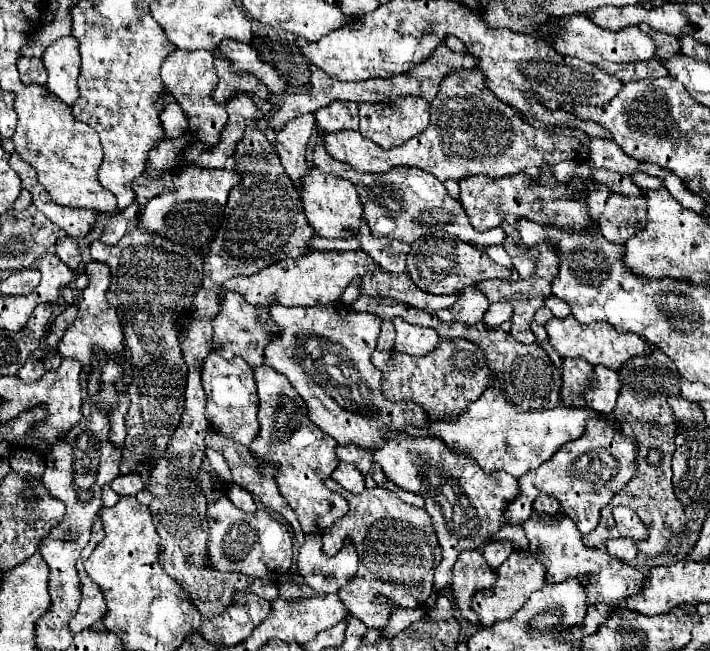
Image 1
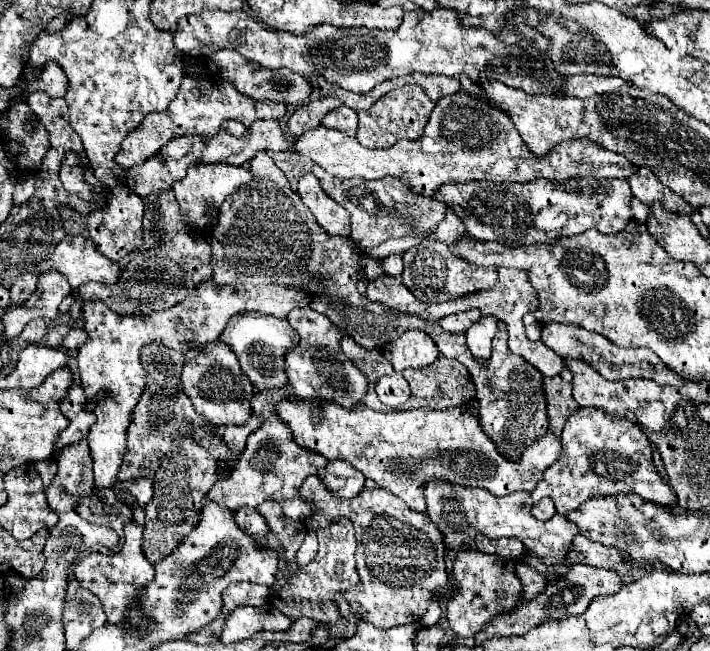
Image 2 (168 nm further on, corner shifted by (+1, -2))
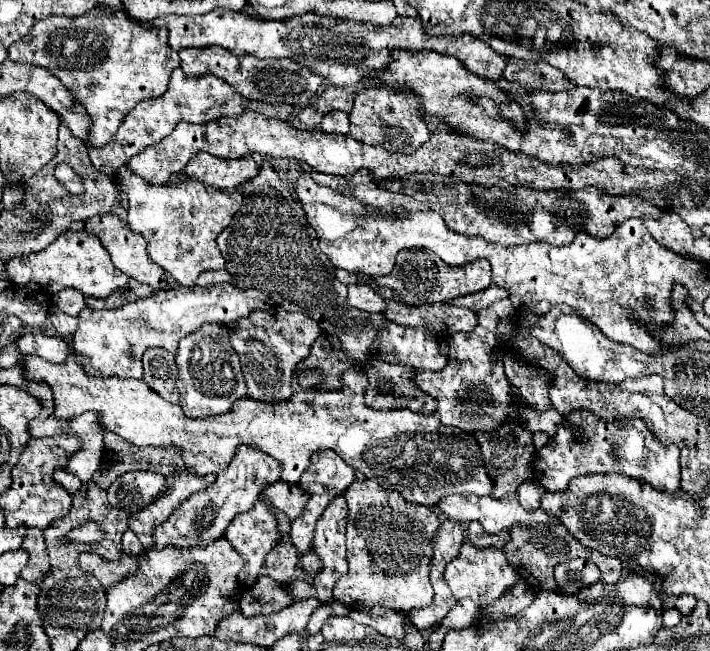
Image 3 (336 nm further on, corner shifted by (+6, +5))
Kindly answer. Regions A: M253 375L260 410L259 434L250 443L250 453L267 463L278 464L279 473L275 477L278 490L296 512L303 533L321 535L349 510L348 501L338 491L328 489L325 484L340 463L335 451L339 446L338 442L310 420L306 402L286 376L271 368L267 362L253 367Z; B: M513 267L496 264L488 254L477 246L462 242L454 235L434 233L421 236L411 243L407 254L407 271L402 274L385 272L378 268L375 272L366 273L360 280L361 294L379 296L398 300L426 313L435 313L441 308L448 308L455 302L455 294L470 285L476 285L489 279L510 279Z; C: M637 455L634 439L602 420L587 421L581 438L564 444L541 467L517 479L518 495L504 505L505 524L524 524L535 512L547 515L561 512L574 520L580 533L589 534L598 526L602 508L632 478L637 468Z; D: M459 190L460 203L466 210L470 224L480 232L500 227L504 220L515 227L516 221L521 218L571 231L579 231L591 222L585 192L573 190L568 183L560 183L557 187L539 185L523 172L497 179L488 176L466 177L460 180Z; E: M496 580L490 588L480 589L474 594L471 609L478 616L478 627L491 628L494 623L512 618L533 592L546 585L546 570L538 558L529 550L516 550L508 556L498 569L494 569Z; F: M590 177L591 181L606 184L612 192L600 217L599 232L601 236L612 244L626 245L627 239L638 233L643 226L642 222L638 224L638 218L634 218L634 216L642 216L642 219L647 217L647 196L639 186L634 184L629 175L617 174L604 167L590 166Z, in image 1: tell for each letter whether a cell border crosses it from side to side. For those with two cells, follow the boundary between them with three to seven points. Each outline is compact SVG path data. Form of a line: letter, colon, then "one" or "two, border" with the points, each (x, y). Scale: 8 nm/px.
A: one
B: two, border (406, 271), (409, 277), (422, 290), (434, 294), (454, 295)
C: two, border (560, 511), (558, 500), (553, 495), (542, 493), (532, 504), (534, 512)
D: one
E: one
F: two, border (612, 192), (617, 191), (630, 196), (643, 194)

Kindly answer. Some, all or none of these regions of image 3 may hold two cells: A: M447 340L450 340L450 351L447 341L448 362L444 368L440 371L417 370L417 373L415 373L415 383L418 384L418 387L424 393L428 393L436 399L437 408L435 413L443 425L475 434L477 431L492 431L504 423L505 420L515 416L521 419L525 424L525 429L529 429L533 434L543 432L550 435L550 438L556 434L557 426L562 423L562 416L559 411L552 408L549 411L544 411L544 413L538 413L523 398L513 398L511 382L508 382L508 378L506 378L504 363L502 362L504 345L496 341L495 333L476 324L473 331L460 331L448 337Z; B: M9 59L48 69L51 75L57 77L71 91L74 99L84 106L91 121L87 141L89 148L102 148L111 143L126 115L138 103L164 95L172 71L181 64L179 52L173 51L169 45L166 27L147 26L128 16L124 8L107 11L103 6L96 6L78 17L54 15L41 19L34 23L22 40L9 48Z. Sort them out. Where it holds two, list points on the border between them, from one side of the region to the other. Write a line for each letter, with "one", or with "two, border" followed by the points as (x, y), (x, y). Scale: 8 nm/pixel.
A: one
B: one

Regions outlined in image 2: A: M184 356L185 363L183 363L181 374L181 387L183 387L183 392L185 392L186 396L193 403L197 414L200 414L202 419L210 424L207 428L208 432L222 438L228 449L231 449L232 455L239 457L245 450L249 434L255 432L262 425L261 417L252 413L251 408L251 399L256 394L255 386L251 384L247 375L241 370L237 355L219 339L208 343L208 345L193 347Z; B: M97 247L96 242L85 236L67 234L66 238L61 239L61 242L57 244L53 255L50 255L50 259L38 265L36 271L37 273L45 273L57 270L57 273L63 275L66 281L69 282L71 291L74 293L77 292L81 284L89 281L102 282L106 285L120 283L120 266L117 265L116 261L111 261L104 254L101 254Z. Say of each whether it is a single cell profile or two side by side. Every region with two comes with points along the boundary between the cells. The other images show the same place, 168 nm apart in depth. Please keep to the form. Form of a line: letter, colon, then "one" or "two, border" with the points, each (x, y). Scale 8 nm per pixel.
A: two, border (251, 412), (240, 424), (210, 425)
B: one

